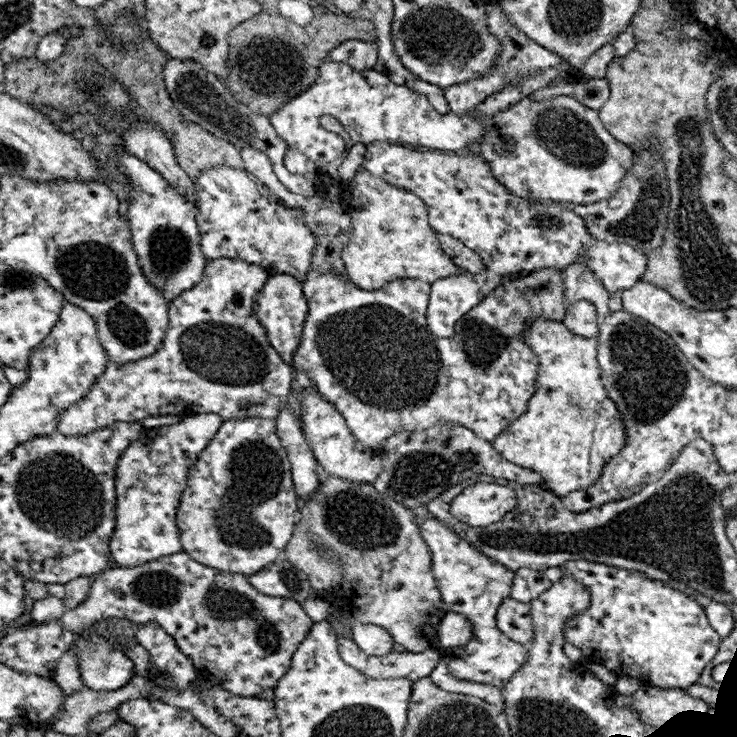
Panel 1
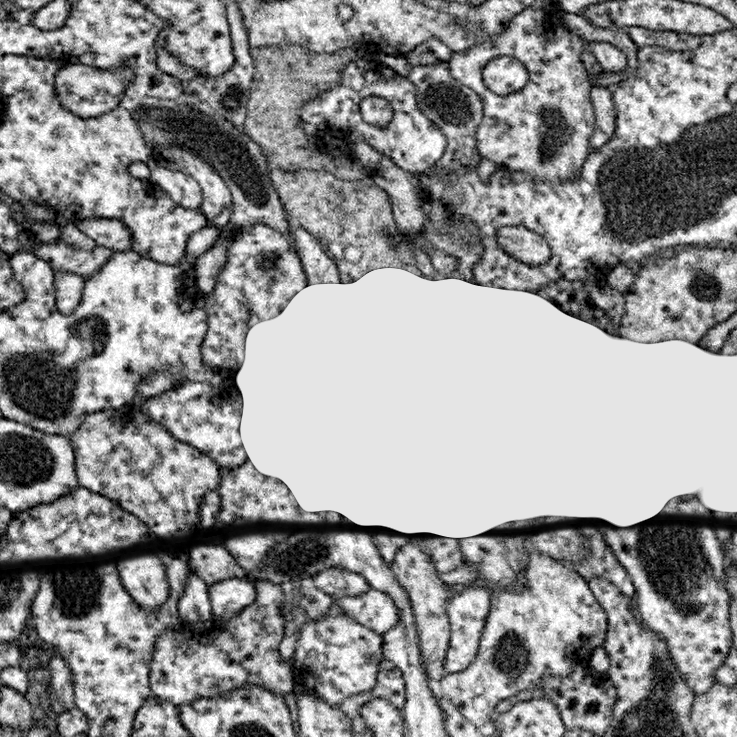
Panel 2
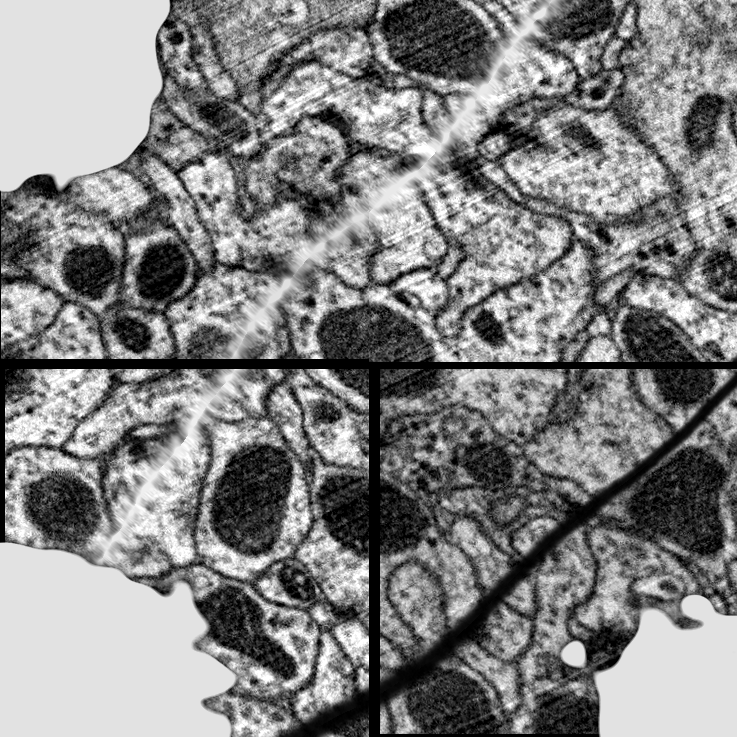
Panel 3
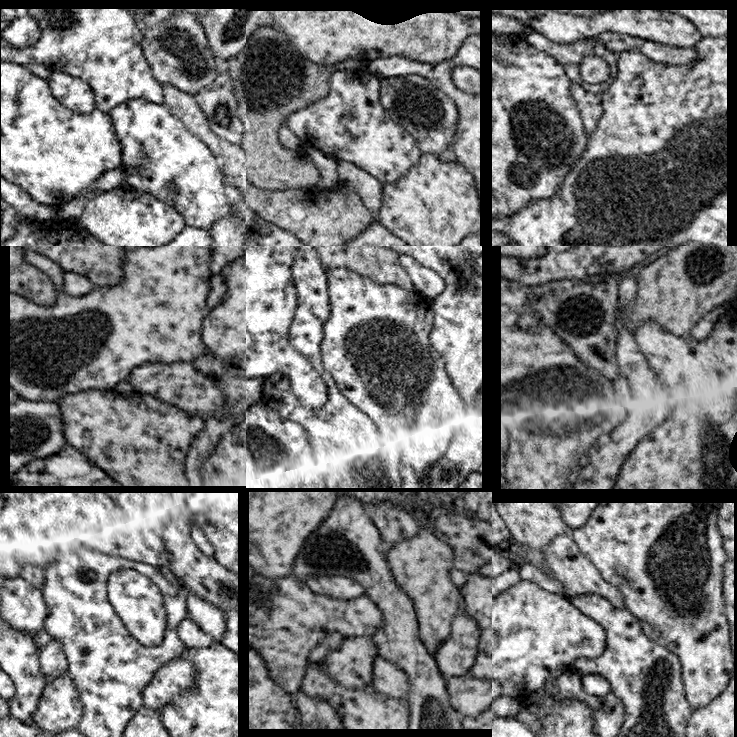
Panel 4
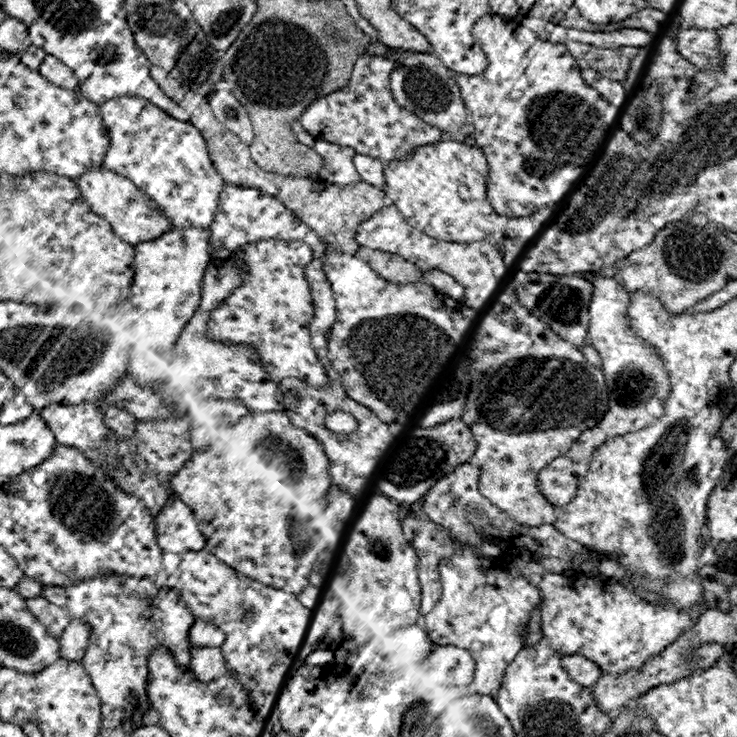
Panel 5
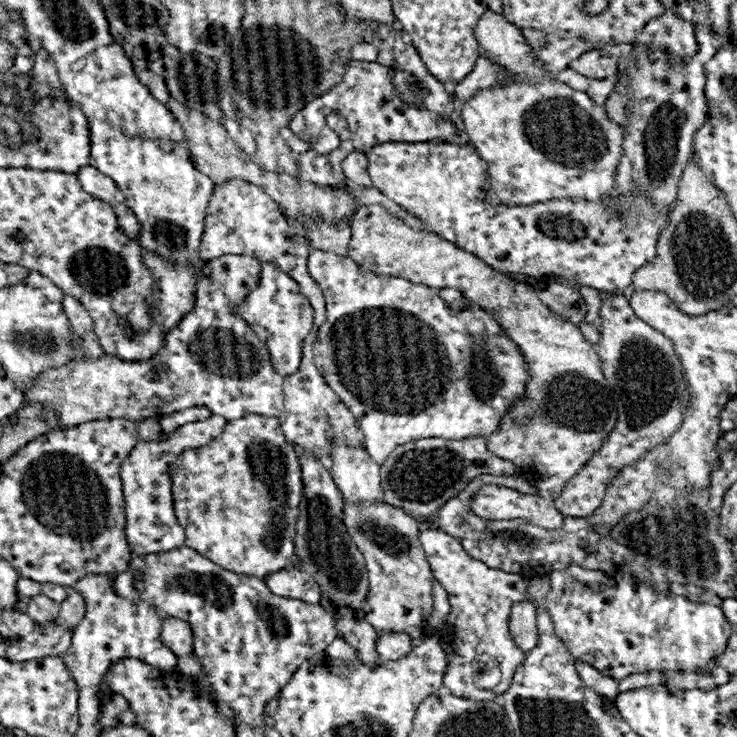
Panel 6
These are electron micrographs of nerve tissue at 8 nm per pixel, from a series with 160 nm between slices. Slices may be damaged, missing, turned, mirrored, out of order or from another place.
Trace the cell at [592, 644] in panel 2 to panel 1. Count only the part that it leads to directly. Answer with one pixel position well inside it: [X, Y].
[474, 585]

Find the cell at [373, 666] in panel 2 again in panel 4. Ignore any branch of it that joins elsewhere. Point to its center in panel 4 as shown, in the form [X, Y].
[353, 665]

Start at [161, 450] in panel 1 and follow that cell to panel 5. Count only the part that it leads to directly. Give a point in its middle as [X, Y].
[177, 532]

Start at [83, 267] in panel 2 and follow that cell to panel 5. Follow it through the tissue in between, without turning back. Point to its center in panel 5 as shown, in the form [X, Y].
[43, 215]

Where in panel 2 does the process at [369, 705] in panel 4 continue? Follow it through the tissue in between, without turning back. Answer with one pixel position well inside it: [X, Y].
[387, 723]

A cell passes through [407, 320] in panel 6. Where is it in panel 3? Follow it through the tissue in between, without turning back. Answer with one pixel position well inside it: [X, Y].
[372, 347]

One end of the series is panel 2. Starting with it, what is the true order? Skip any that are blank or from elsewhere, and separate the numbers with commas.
2, 4, 5, 6, 1, 3

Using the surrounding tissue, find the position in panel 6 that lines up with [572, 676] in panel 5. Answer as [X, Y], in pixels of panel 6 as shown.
[584, 685]

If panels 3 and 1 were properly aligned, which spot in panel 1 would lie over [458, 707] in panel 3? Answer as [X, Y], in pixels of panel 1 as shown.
[457, 734]

